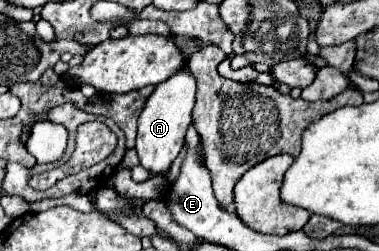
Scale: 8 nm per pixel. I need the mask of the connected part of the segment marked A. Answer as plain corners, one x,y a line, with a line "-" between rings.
183,68
177,76
155,86
155,92
149,96
141,116
139,116
139,134
137,134
137,156
145,170
151,174
167,174
173,160
179,156
185,132
191,124
191,110
195,104
195,84
189,76
189,70

